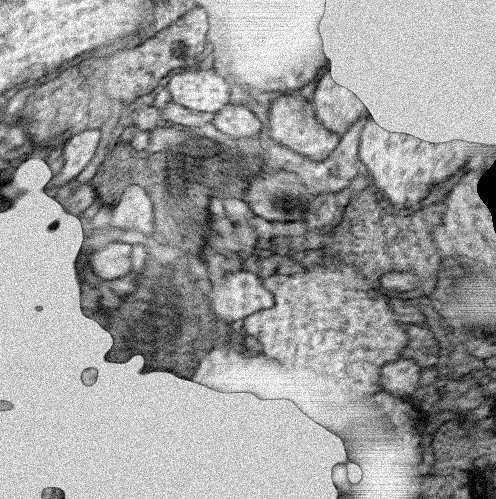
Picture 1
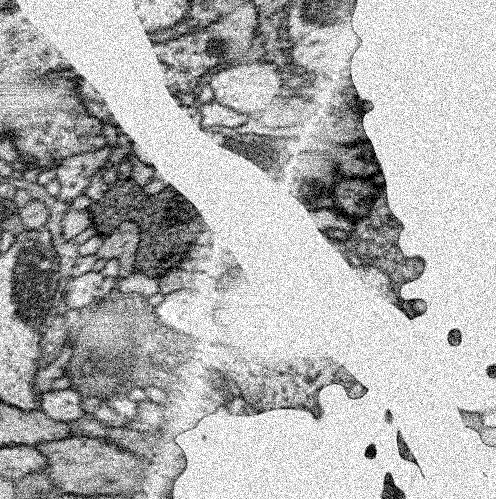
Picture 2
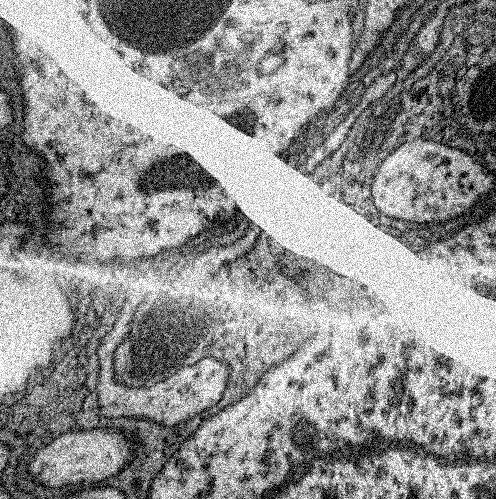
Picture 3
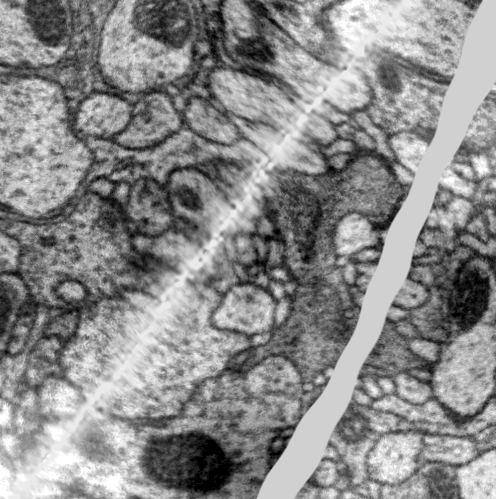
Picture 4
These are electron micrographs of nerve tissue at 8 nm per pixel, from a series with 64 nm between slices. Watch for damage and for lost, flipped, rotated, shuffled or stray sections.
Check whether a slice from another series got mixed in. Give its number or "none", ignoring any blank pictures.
3

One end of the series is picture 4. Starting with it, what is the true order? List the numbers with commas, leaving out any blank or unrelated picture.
4, 1, 2

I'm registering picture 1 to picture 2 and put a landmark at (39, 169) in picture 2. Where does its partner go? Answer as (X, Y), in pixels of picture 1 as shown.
(46, 151)

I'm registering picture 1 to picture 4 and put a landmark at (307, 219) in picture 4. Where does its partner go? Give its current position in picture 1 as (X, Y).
(174, 192)

